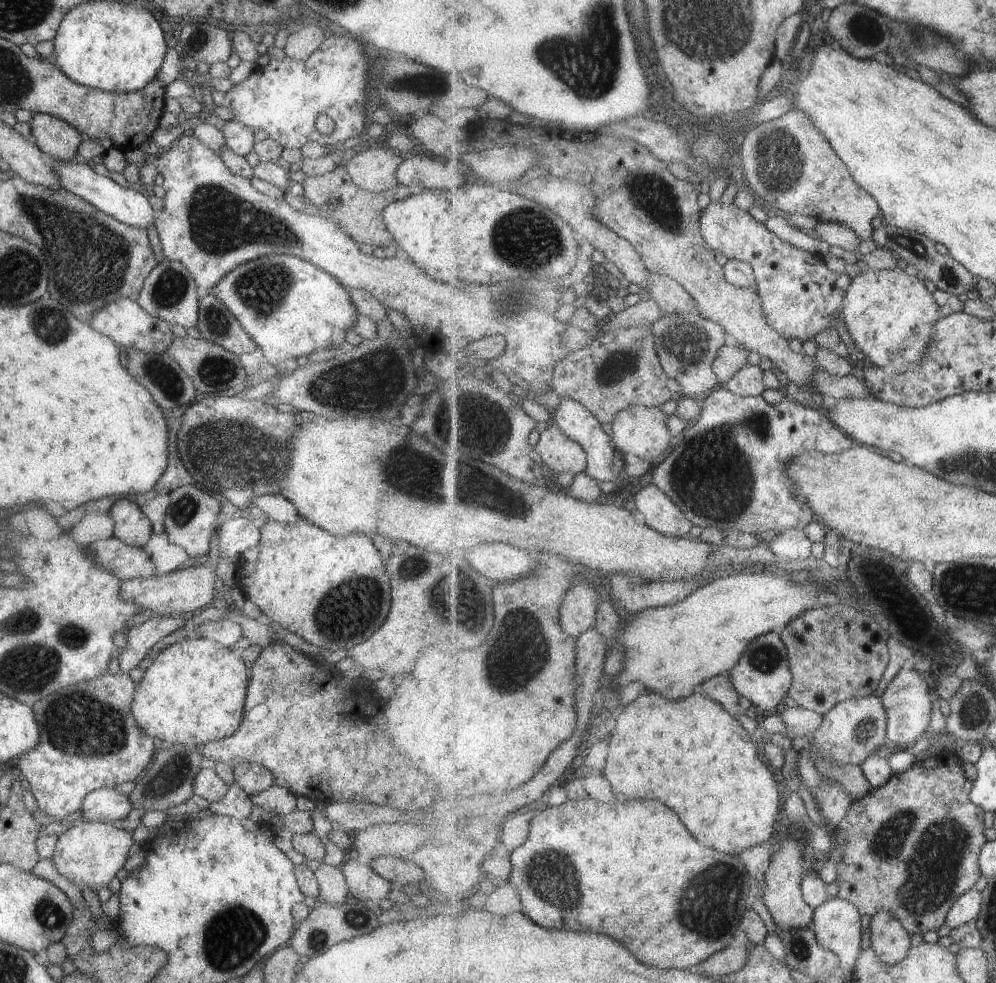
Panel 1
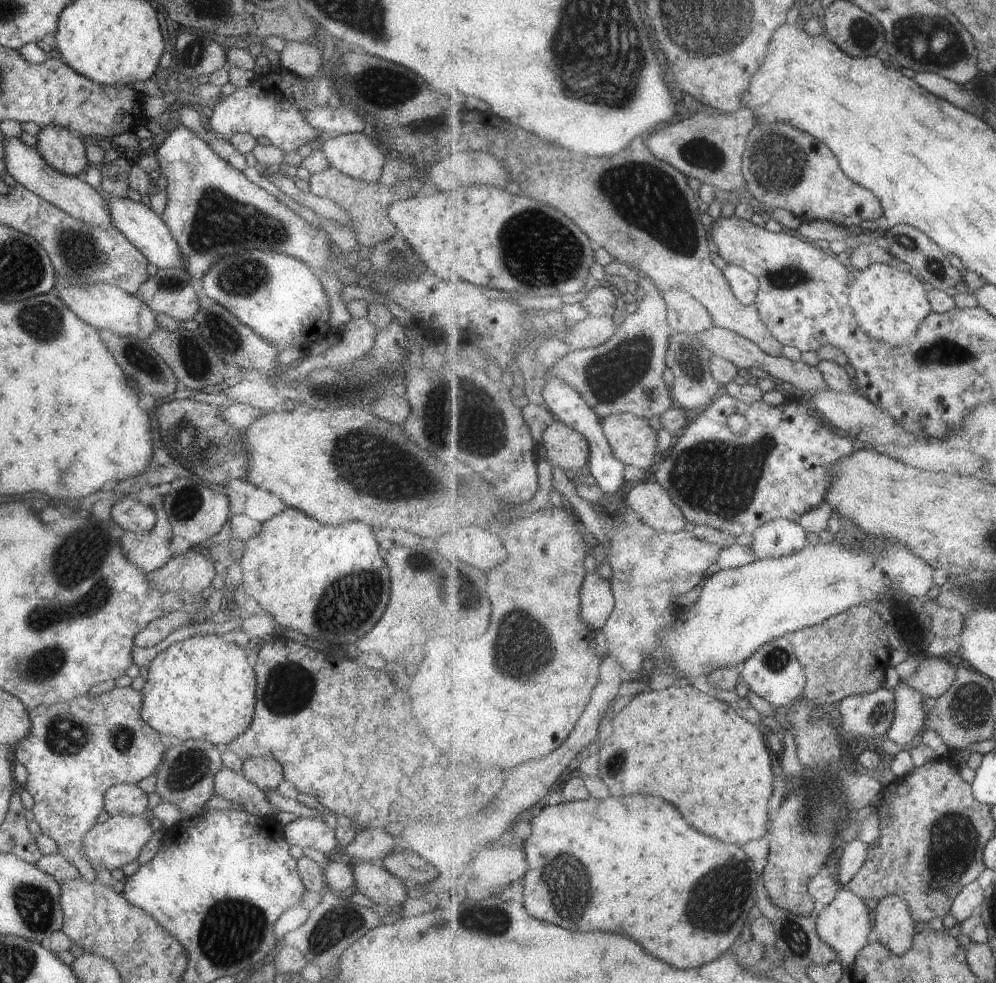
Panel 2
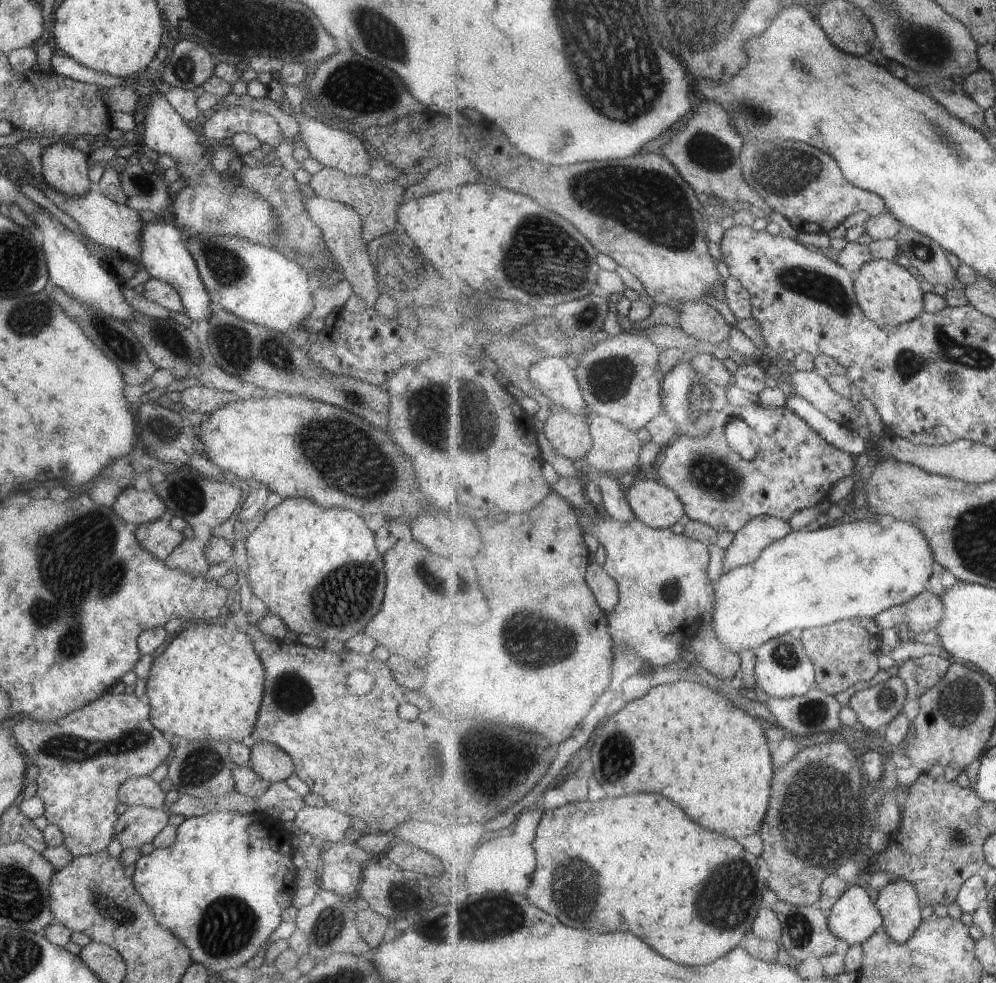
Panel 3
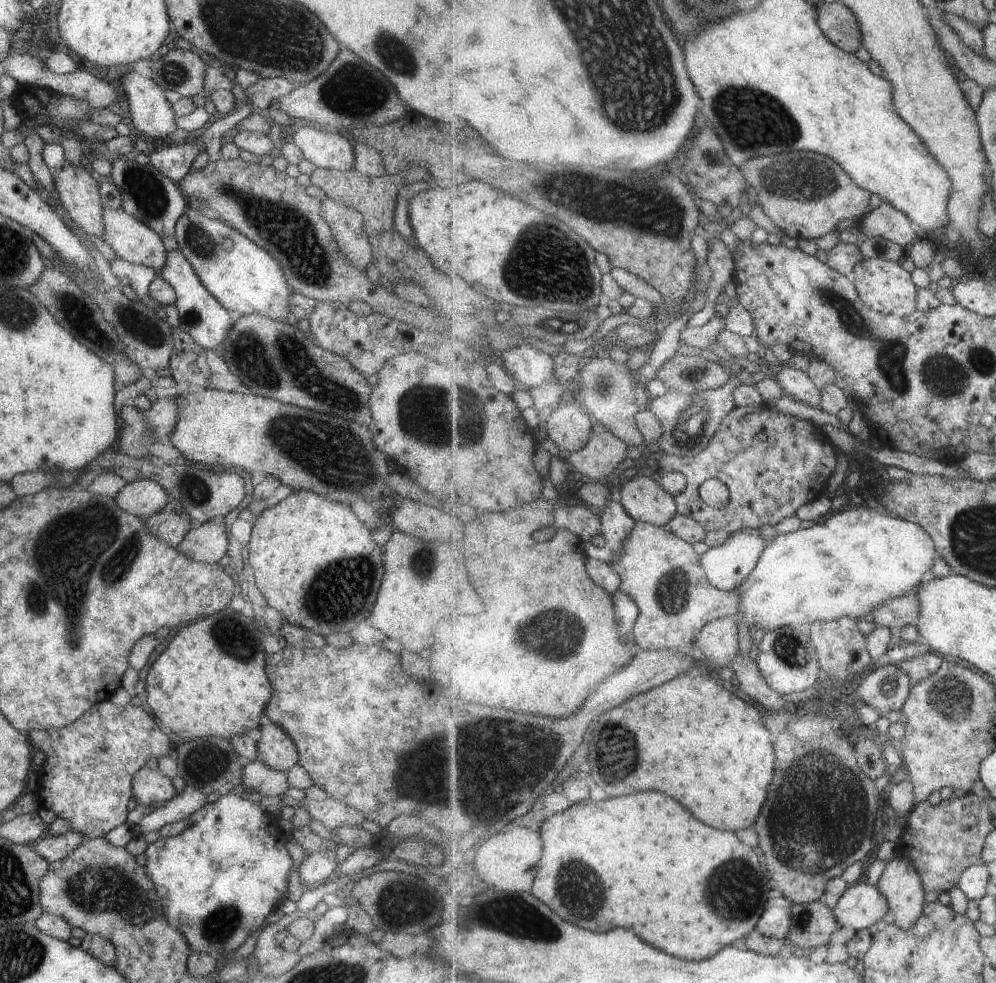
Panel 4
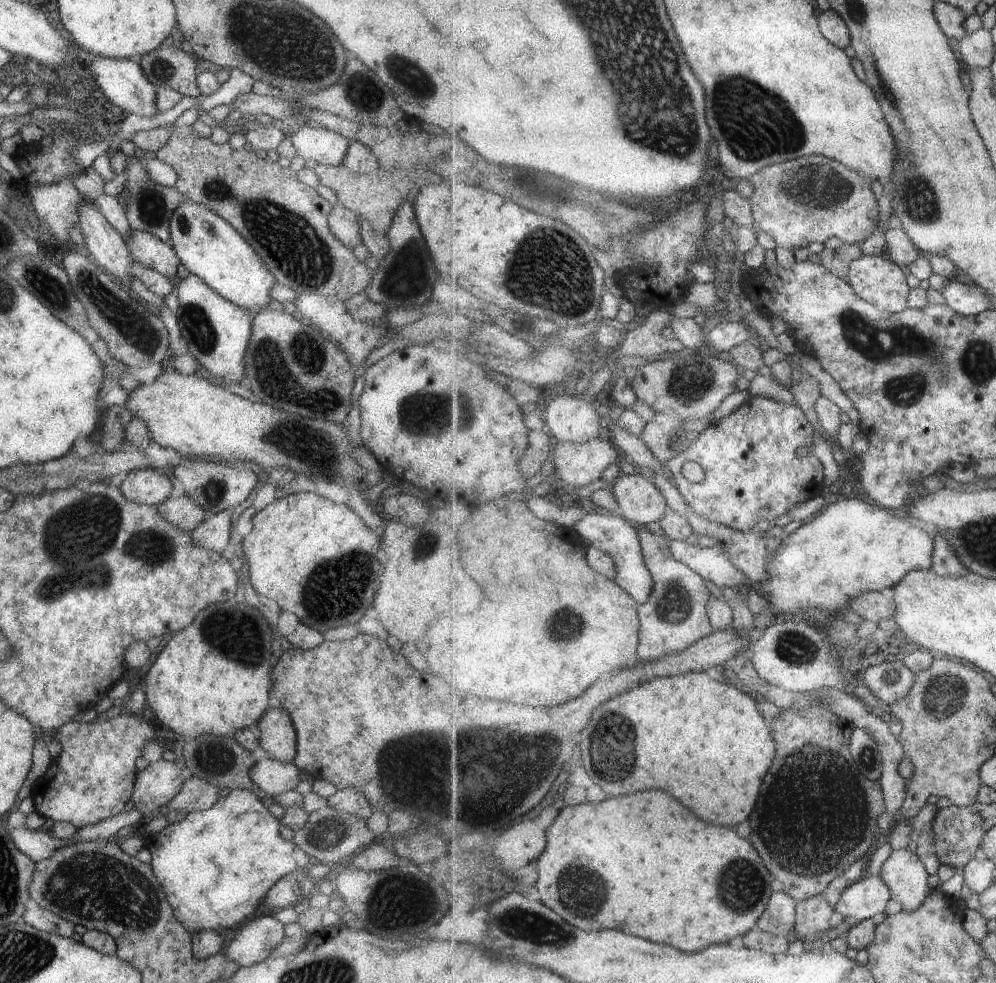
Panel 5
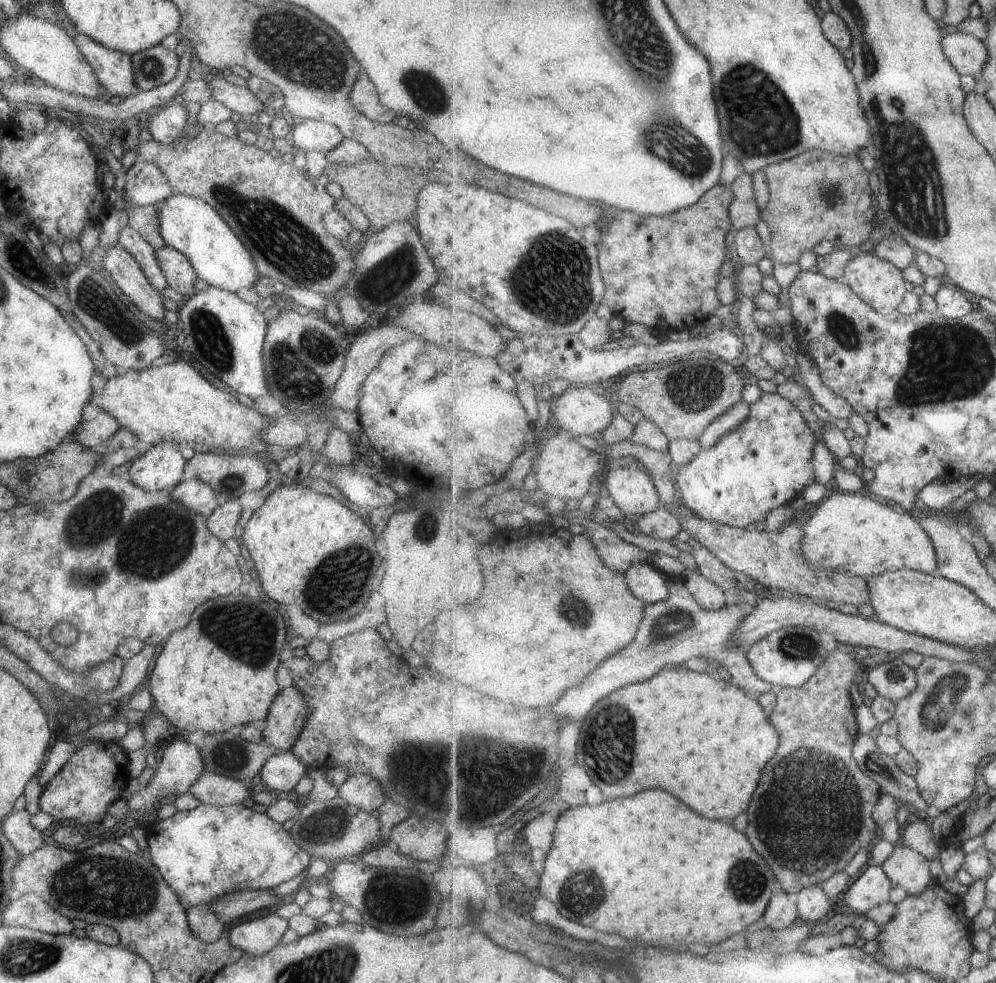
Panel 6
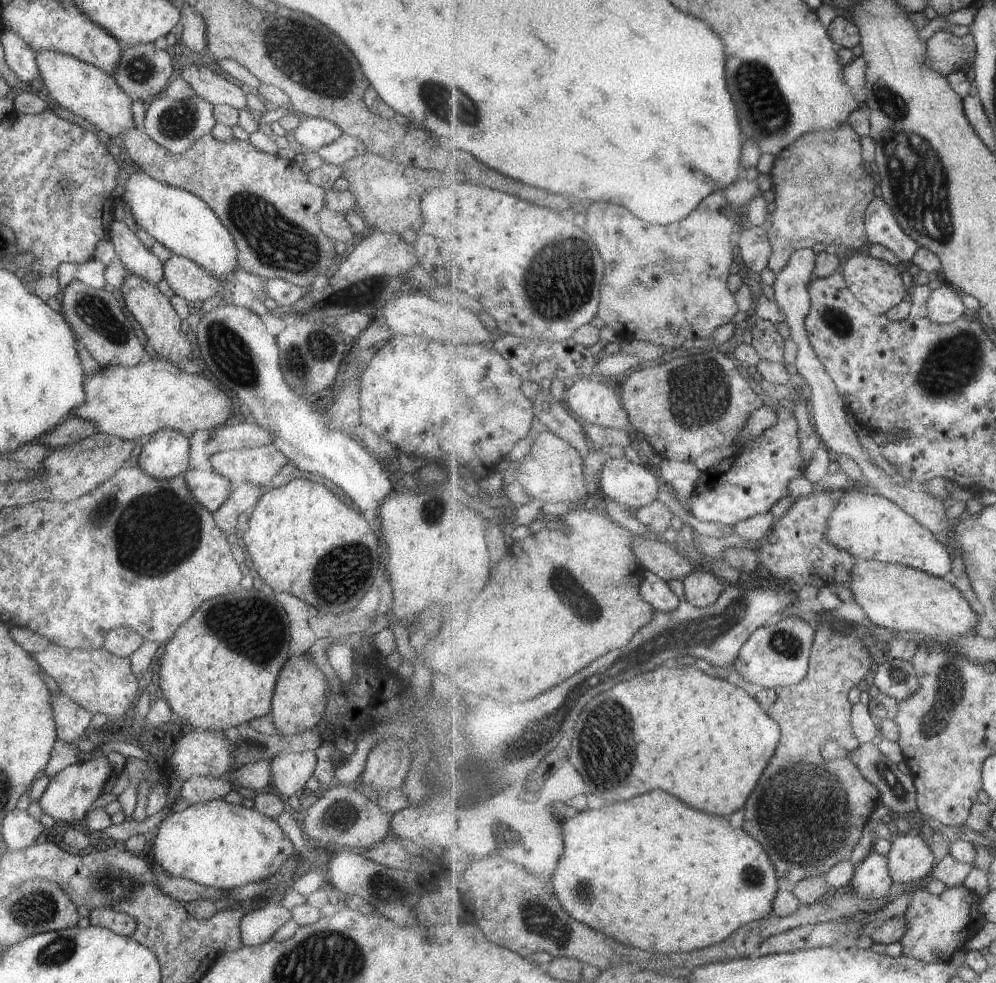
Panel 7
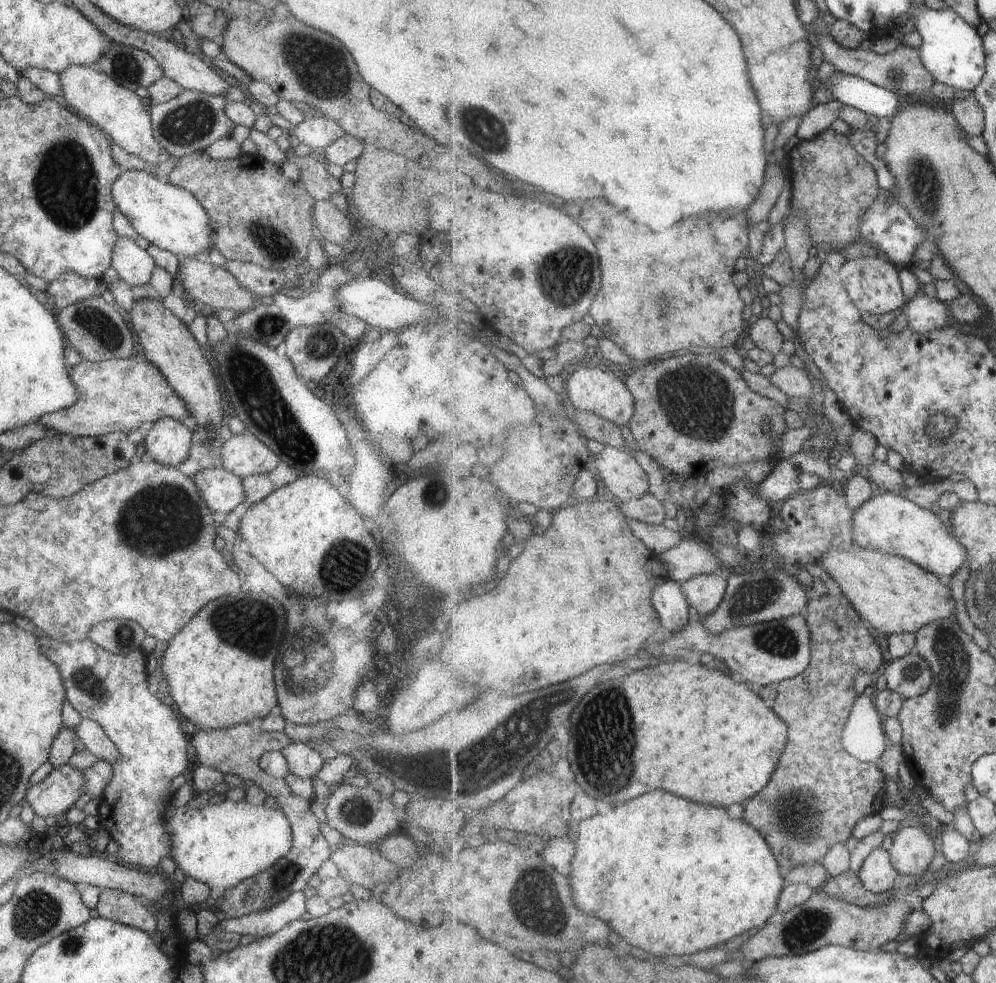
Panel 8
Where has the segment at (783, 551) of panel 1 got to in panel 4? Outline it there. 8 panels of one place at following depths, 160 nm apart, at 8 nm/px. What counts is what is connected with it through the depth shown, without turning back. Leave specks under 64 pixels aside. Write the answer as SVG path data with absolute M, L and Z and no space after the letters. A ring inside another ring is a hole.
M747 527L729 534L723 545L711 548L710 554L702 557L711 584L722 591L736 589L755 570L768 542L759 528Z

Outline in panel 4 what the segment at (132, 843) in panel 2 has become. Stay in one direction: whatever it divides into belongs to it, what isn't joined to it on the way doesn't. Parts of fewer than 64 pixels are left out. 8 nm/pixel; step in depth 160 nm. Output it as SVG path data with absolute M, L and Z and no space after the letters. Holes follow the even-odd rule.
M185 787L181 794L175 795L163 805L156 806L149 814L146 814L132 829L141 835L146 832L158 830L161 826L170 822L177 822L188 818L188 816L205 803L205 795L195 789Z

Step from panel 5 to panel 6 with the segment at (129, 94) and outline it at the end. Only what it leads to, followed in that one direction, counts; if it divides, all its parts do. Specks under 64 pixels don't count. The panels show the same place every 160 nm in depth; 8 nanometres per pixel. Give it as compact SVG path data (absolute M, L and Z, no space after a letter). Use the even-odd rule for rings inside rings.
M76 33L72 39L106 94L126 98L129 94L139 92L133 80L133 69L128 54L105 48L81 33Z

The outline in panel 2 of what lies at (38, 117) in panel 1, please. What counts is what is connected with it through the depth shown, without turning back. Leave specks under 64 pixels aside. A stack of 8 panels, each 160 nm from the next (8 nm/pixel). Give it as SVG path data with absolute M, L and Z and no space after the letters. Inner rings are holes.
M55 125L42 126L36 135L38 154L50 167L64 175L81 177L88 165L82 136Z

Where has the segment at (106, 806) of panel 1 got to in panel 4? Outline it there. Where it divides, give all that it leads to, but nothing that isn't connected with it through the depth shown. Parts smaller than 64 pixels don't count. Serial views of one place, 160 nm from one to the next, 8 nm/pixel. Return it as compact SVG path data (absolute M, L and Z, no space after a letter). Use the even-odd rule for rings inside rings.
M144 766L133 773L130 781L132 797L139 805L164 804L177 794L171 785L171 779L158 770Z

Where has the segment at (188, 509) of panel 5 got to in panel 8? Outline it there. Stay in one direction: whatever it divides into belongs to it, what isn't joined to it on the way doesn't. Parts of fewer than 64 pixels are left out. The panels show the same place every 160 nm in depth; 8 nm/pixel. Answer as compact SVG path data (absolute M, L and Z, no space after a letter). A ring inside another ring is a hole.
M219 466L201 469L191 476L211 512L229 513L244 501L242 478Z

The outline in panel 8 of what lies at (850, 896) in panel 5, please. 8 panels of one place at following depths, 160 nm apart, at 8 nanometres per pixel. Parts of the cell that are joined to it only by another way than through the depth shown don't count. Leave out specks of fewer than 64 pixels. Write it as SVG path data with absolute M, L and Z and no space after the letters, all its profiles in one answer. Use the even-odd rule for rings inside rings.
M878 846L867 856L857 873L865 888L875 894L895 888L901 877L891 862L890 851Z

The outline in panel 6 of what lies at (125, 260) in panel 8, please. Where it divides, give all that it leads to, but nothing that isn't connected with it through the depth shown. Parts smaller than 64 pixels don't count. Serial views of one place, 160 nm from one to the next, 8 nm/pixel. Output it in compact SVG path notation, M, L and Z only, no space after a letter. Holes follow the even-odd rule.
M128 224L121 227L117 244L121 245L137 261L141 272L158 293L168 286L162 270L157 264L155 249L147 244L135 229Z

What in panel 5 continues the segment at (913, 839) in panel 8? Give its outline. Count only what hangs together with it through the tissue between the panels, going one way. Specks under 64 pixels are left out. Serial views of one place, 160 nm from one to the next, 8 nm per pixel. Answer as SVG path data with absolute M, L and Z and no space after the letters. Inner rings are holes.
M909 849L894 850L880 874L894 890L892 900L900 902L902 910L909 914L921 907L931 893L929 875L918 854Z

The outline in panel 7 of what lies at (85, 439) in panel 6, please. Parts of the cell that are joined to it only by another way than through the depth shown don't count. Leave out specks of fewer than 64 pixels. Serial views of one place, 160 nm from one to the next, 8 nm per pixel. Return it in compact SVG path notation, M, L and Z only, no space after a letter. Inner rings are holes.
M69 416L50 431L43 433L38 438L37 443L55 449L77 444L80 440L86 439L95 433L99 433L96 430L95 423L81 417Z

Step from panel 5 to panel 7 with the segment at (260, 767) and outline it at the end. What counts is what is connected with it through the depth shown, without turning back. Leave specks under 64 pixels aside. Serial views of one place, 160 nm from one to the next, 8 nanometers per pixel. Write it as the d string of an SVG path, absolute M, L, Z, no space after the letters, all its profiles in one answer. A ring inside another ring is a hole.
M313 751L277 752L269 761L270 776L284 799L303 792L305 781L315 766Z

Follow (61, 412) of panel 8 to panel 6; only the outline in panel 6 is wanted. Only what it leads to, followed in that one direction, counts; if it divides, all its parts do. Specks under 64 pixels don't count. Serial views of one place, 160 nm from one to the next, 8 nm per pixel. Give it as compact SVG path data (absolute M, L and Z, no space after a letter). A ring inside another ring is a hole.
M174 359L172 363L161 366L149 366L141 370L122 370L119 375L95 385L93 396L89 401L111 415L120 427L131 431L137 440L149 445L162 441L175 444L185 441L186 443L205 443L220 452L257 455L267 451L267 446L260 439L260 433L273 424L271 418L260 414L255 408L249 408L239 403L233 394L222 392L207 383L207 380L189 364Z

